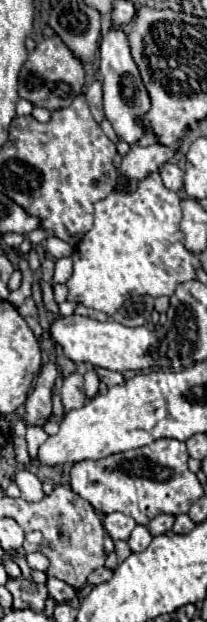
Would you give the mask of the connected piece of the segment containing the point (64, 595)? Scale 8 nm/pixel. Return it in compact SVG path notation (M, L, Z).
M47 577L45 587L47 587L49 595L51 595L57 603L65 603L65 601L71 601L71 599L75 597L75 591L73 591L69 585L65 585L63 581L55 579L55 577Z

